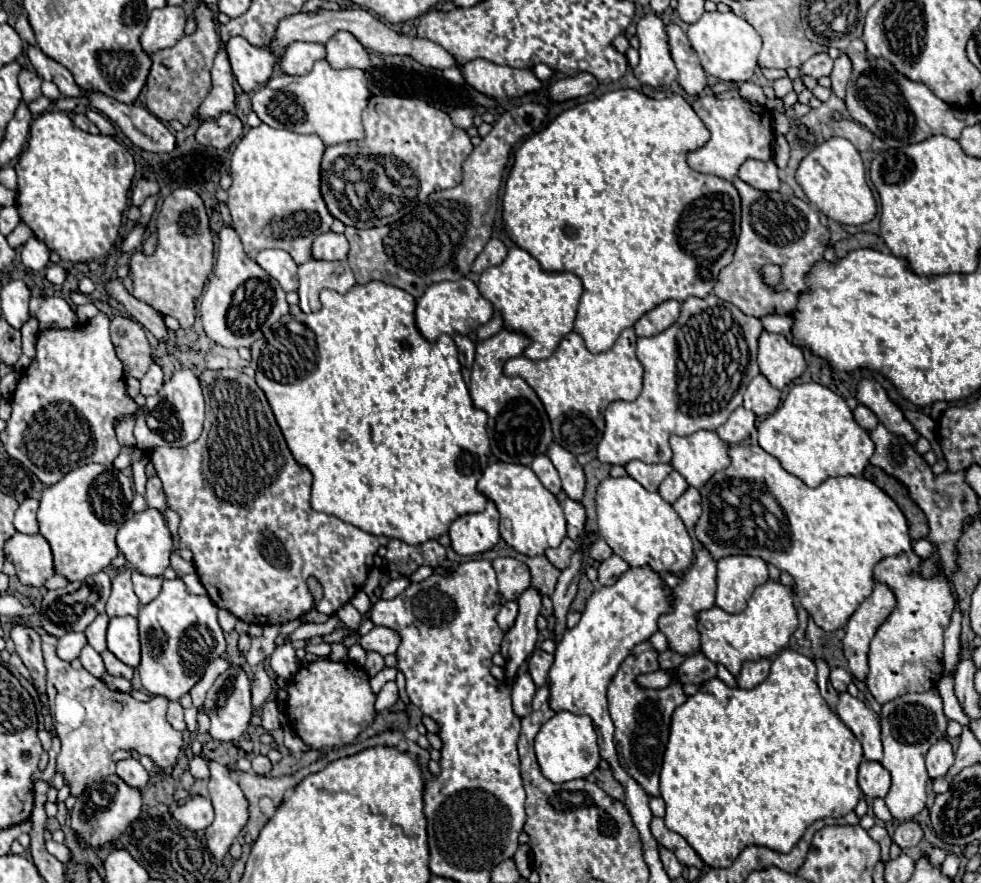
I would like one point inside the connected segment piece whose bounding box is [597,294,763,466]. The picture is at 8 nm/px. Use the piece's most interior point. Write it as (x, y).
(693, 374)

